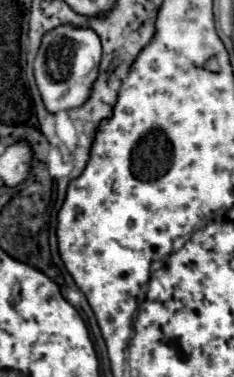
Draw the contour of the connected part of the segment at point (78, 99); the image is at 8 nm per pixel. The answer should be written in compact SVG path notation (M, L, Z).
M58 26L44 34L38 56L34 60L34 76L42 100L50 112L70 110L82 106L90 94L92 82L98 76L102 46L94 30L76 28L76 26Z

